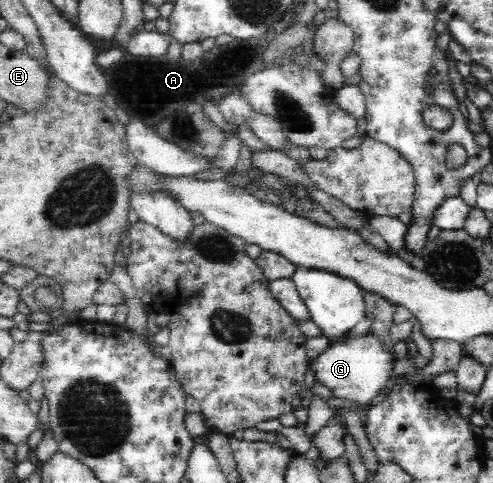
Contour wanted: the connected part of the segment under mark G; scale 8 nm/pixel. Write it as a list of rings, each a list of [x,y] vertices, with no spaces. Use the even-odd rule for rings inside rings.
[[[364,335],[362,338],[335,340],[325,352],[310,360],[309,368],[319,388],[328,389],[334,398],[357,402],[360,411],[364,411],[369,402],[386,388],[394,369],[392,362],[389,351],[379,341]]]

